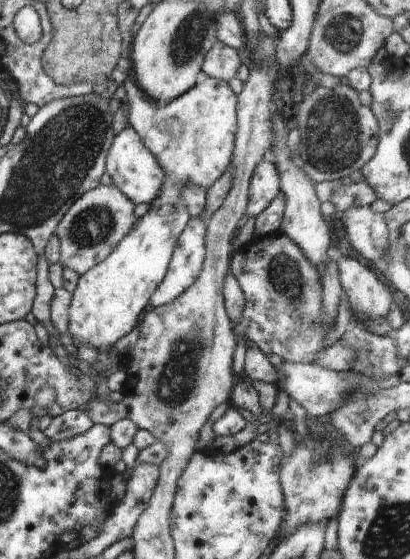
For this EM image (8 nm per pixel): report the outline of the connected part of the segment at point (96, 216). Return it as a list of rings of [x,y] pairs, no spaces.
[[[103,186],[89,190],[67,210],[55,230],[59,240],[60,264],[77,275],[85,275],[109,257],[117,248],[121,238],[131,230],[136,222],[133,202],[130,202],[117,186]]]

